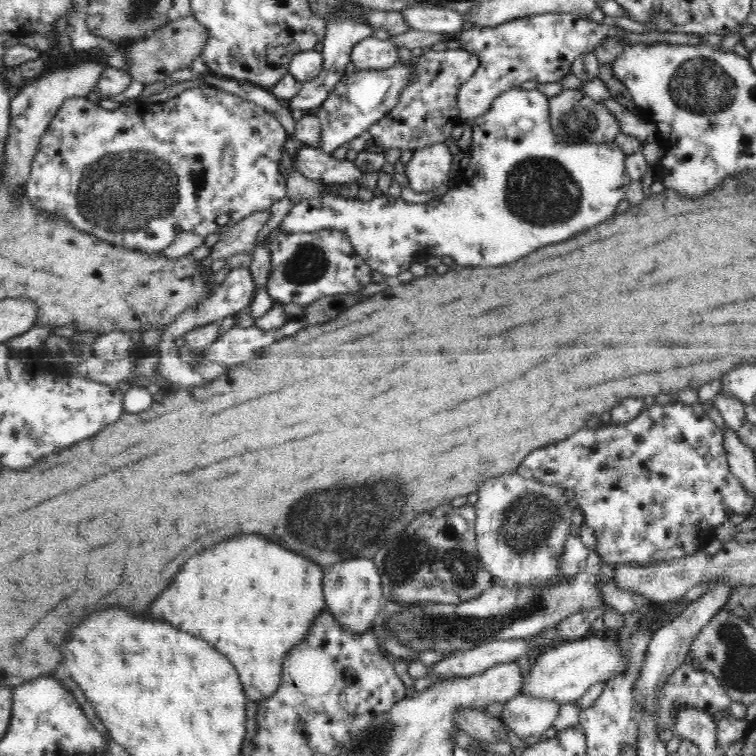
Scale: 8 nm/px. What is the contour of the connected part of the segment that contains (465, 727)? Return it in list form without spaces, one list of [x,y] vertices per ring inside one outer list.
[[[462,708],[456,716],[456,725],[461,732],[482,743],[507,742],[508,734],[500,719],[492,718],[478,709]]]

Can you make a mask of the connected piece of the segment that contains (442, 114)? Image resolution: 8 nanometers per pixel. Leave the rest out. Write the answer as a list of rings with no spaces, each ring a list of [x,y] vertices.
[[[464,48],[428,51],[415,58],[413,76],[409,83],[401,89],[400,100],[382,120],[372,124],[368,132],[374,144],[400,150],[421,149],[430,144],[444,143],[452,134],[452,128],[460,121],[457,96],[459,88],[471,79],[479,67],[480,61],[475,54]]]

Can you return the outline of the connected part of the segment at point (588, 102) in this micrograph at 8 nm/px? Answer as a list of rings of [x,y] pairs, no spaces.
[[[564,89],[548,99],[550,126],[558,140],[566,145],[581,146],[586,142],[602,144],[614,141],[622,132],[618,119],[603,105],[590,98],[582,89]]]

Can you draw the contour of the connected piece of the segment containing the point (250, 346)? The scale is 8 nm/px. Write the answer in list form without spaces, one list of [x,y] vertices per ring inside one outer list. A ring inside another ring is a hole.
[[[303,317],[288,319],[282,328],[263,331],[256,327],[256,325],[249,326],[248,328],[233,326],[224,334],[220,335],[212,344],[204,347],[200,352],[195,352],[194,349],[188,347],[180,347],[175,351],[180,353],[180,359],[190,366],[202,366],[202,364],[220,363],[228,366],[238,366],[242,362],[248,362],[250,358],[258,356],[262,352],[262,348],[274,346],[280,339],[286,339],[287,336],[295,335],[296,332],[303,330],[307,326],[307,320]]]

